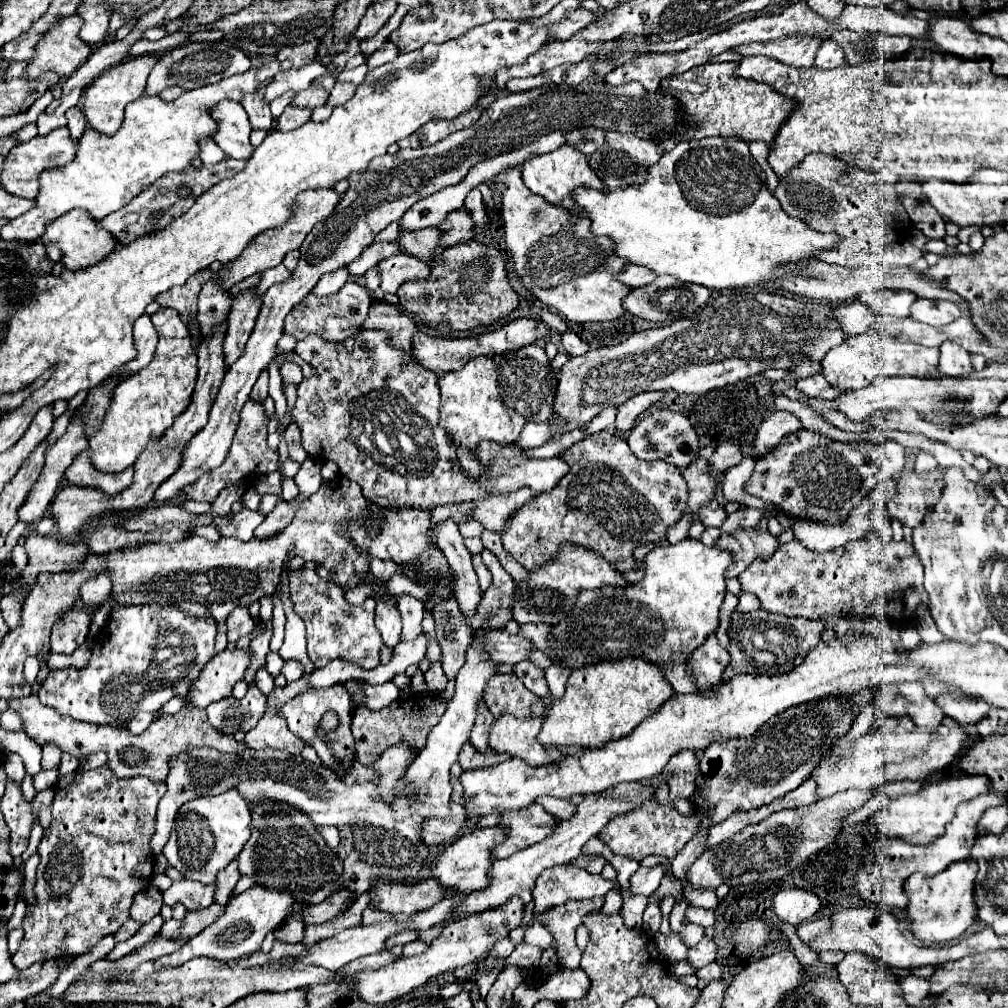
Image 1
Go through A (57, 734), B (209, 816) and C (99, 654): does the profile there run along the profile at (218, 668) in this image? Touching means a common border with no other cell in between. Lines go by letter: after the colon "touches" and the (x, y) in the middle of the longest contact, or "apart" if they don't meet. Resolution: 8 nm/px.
A: touches (196, 706)
B: apart
C: touches (198, 675)

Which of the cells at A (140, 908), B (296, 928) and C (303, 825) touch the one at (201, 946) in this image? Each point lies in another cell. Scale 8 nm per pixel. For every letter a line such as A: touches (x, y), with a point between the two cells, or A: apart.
A: apart
B: touches (282, 922)
C: touches (277, 890)

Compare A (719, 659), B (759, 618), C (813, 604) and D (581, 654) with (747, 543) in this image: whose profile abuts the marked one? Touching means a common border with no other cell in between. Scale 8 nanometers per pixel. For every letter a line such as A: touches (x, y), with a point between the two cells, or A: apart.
A: apart
B: apart
C: touches (760, 559)
D: touches (731, 554)

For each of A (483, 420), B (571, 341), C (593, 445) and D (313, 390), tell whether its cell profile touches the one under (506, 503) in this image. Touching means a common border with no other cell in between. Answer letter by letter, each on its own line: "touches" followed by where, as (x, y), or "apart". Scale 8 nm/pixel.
A: apart
B: apart
C: touches (516, 512)
D: touches (509, 491)

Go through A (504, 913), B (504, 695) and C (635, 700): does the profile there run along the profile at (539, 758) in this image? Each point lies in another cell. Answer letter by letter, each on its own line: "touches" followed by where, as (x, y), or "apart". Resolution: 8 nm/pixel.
A: apart
B: touches (519, 717)
C: touches (539, 741)

